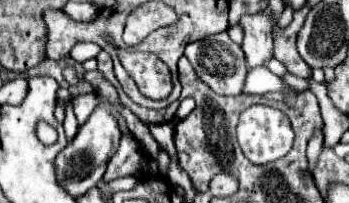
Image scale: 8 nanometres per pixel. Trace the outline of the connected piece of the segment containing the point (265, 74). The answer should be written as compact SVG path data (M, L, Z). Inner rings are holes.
M258 66L258 68L250 68L246 82L244 82L244 94L252 96L252 94L268 94L268 92L284 92L284 94L294 94L284 82L282 78L274 76L266 66Z

